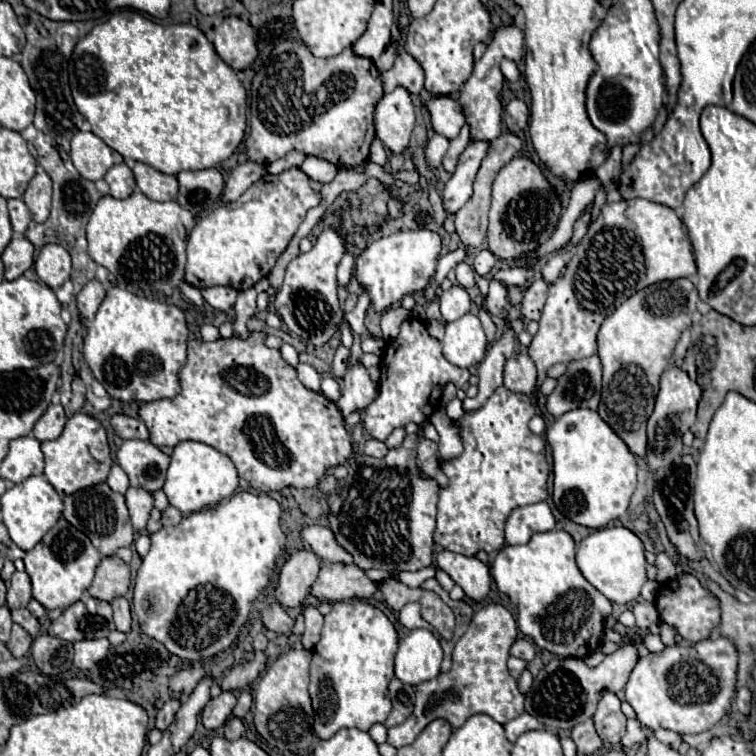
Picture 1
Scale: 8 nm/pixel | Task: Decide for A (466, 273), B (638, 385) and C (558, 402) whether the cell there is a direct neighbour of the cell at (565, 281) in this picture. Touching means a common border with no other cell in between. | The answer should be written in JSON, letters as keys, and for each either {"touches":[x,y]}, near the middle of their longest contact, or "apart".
{"A":"apart","B":{"touches":[627,299]},"C":{"touches":[581,358]}}

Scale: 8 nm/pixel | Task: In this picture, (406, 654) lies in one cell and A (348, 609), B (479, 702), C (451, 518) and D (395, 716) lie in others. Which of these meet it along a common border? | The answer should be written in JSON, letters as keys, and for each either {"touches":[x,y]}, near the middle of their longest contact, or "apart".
{"A":{"touches":[394,657]},"B":{"touches":[428,679]},"C":"apart","D":{"touches":[403,682]}}

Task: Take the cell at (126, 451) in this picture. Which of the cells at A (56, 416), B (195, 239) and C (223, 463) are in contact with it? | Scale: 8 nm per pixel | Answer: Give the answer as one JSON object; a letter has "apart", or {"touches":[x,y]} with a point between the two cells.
{"A":"apart","B":"apart","C":{"touches":[166,472]}}

